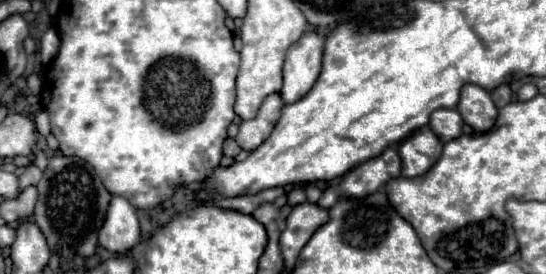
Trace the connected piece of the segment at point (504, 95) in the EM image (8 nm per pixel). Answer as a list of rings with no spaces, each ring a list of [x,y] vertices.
[[[502,84],[502,86],[494,88],[494,90],[490,92],[490,96],[494,98],[496,108],[502,108],[502,106],[506,106],[506,104],[512,100],[512,90],[510,90],[508,84]]]

